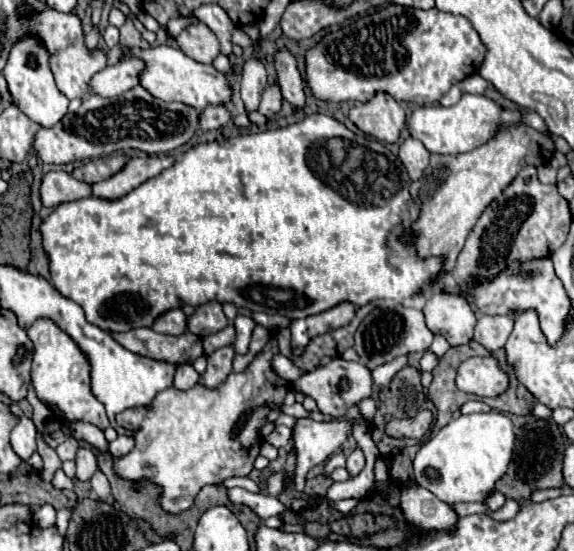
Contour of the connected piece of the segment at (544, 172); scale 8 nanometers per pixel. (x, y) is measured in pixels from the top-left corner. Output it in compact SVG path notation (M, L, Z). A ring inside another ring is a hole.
M544 164L538 168L538 178L544 184L556 184L556 168L552 168L550 164Z

